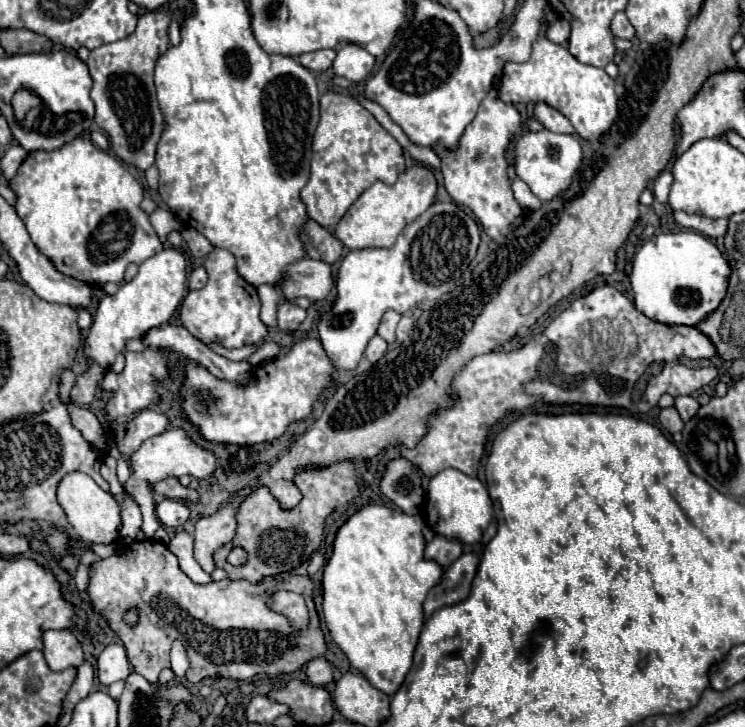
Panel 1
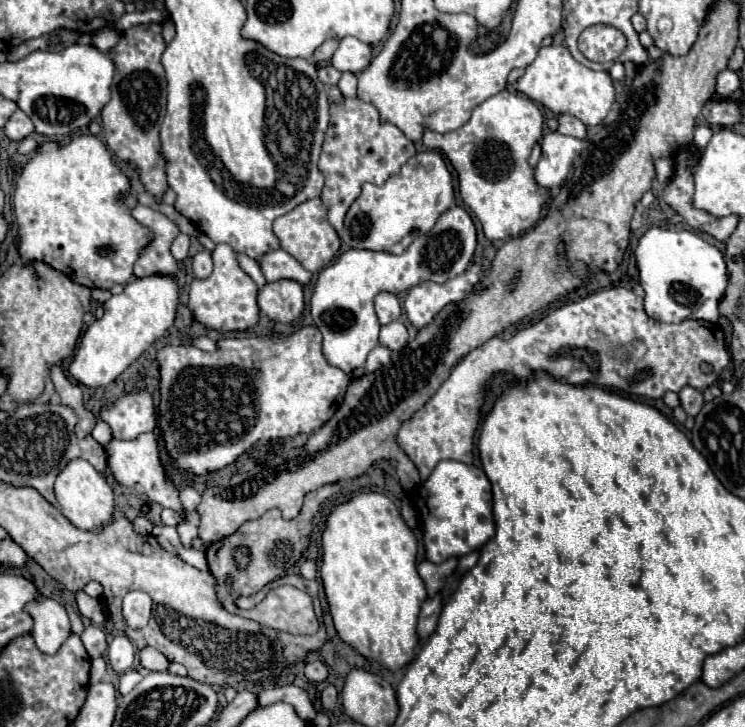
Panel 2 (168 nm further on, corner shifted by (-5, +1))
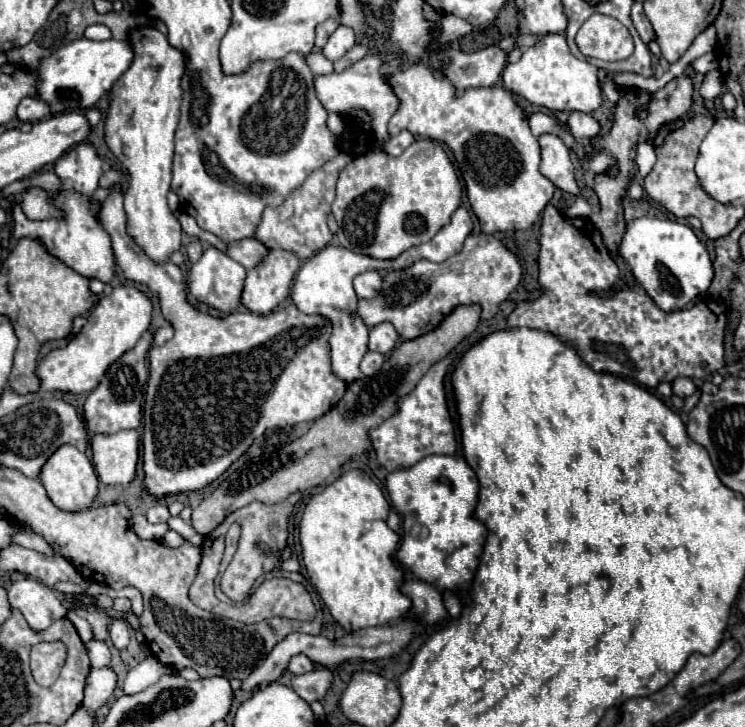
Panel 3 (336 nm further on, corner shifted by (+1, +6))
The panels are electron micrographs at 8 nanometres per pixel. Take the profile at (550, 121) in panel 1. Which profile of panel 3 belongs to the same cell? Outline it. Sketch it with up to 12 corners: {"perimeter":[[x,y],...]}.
{"perimeter":[[571,112],[567,120],[581,142],[595,138],[601,124],[585,112]]}

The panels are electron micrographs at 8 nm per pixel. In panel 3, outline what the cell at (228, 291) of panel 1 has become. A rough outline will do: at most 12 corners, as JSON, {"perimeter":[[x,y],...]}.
{"perimeter":[[209,246],[189,294],[221,312],[239,306],[245,268]]}

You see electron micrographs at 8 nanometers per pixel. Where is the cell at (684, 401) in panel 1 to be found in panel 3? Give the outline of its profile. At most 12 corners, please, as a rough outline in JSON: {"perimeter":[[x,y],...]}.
{"perimeter":[[675,378],[671,386],[681,398],[695,392],[691,378]]}

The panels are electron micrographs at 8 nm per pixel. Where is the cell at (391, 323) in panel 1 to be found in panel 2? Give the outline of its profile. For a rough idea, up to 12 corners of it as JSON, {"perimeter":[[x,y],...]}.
{"perimeter":[[393,293],[375,297],[381,325],[401,319],[401,303]]}

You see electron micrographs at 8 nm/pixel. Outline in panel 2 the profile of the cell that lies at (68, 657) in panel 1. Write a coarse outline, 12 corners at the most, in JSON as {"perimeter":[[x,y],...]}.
{"perimeter":[[41,597],[27,605],[33,639],[57,653],[71,637],[61,603]]}

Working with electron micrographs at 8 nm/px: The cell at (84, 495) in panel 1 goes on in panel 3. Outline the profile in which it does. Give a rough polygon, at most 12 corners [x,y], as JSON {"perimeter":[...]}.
{"perimeter":[[63,444],[39,472],[67,512],[89,508],[97,474],[85,452]]}

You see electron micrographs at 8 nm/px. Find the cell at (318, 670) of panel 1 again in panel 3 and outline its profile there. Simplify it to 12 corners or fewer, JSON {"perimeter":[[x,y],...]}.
{"perimeter":[[293,656],[287,670],[305,674],[313,670],[313,662],[303,656]]}

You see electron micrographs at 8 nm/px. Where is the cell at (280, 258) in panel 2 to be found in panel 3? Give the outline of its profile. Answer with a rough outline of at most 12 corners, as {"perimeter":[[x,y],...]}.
{"perimeter":[[257,238],[227,244],[227,256],[253,268],[267,248]]}

